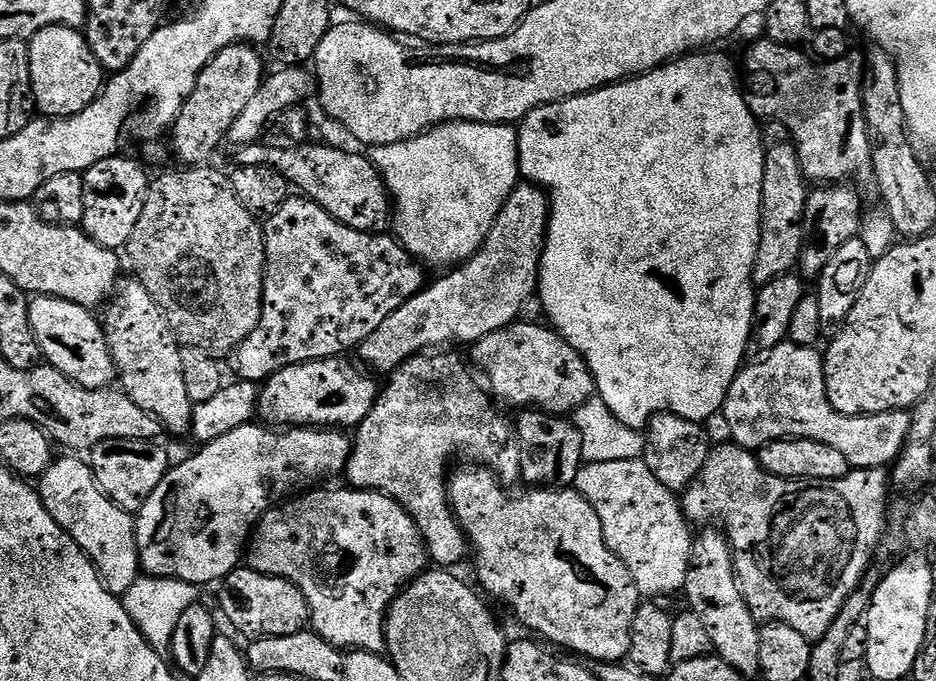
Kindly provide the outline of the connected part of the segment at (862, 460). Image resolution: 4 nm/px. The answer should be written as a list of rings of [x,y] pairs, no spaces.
[[[785,342],[761,360],[761,364],[741,367],[728,391],[722,417],[728,423],[731,443],[759,450],[775,440],[813,440],[834,446],[852,468],[887,469],[900,455],[911,415],[904,410],[873,416],[838,414],[826,394],[824,358],[816,348]]]

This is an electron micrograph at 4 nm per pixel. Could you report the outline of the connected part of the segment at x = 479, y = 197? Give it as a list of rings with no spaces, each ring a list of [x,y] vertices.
[[[452,120],[449,124],[437,124],[435,128],[397,144],[375,145],[370,159],[382,174],[388,195],[394,201],[396,239],[421,265],[433,264],[439,270],[459,266],[476,255],[496,224],[502,206],[522,180],[518,132],[510,124]]]

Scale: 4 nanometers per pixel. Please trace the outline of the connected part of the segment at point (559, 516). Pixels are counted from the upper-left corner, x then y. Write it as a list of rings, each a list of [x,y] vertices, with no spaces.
[[[464,466],[461,472],[453,471],[448,482],[448,502],[456,521],[464,530],[464,535],[470,541],[471,551],[476,552],[476,576],[480,579],[479,587],[485,593],[493,592],[500,600],[505,600],[512,607],[512,612],[529,628],[537,637],[543,638],[549,645],[557,649],[569,648],[577,657],[589,656],[593,662],[620,662],[625,659],[630,650],[630,638],[632,637],[632,623],[634,614],[640,609],[642,597],[635,586],[635,580],[631,577],[630,570],[611,552],[603,536],[602,523],[598,514],[595,513],[594,506],[572,486],[532,486],[529,492],[520,492],[517,496],[511,496],[509,489],[501,484],[500,477],[491,472],[489,468],[483,466]]]

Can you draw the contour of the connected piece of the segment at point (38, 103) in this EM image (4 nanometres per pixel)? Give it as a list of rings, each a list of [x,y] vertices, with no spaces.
[[[55,24],[38,30],[28,40],[30,54],[30,82],[34,108],[41,117],[63,118],[73,116],[90,102],[94,102],[106,83],[104,67],[94,58],[83,31]]]

